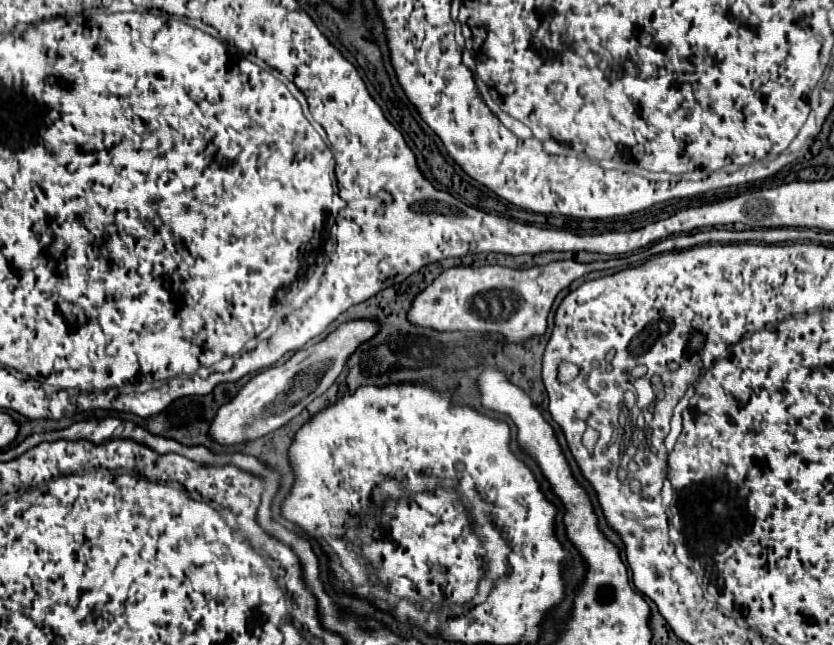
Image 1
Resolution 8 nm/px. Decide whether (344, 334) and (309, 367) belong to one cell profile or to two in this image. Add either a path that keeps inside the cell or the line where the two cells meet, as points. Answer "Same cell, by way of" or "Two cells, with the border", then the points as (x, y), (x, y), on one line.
Same cell, by way of (326, 354)

